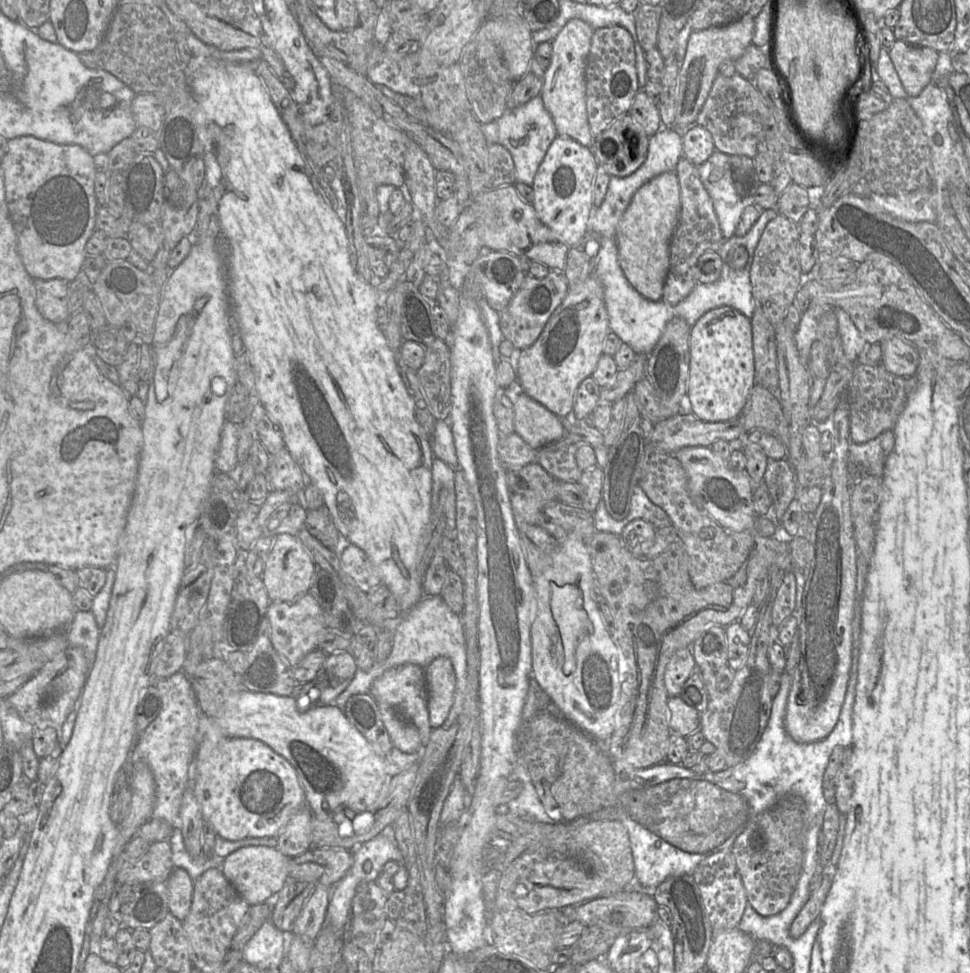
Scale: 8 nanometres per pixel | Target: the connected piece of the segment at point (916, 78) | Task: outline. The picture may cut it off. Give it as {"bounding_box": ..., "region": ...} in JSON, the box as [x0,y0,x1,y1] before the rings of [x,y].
{"bounding_box":[889,40,939,96],"region":[[[896,40],[889,55],[901,83],[910,96],[918,96],[931,83],[939,52]]]}

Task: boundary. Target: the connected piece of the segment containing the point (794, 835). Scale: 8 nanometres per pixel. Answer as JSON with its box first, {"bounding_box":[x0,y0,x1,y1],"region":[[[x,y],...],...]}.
{"bounding_box":[730,795,806,917],"region":[[[787,795],[748,825],[730,848],[745,888],[747,901],[763,917],[780,913],[788,905],[800,878],[806,848],[804,801]]]}

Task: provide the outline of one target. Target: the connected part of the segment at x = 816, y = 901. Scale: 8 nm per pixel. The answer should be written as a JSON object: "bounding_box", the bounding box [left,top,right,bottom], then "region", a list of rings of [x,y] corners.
{"bounding_box":[789,872,835,938],"region":[[[831,872],[828,876],[825,876],[820,887],[810,895],[808,902],[801,909],[789,928],[791,937],[797,938],[801,936],[809,925],[820,916],[834,875],[835,873]]]}

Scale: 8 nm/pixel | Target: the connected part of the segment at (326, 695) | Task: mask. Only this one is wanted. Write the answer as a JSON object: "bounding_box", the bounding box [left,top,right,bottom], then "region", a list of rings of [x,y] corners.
{"bounding_box":[314,650,357,704],"region":[[[349,650],[328,654],[314,679],[320,690],[319,704],[332,704],[351,682],[357,669]]]}

